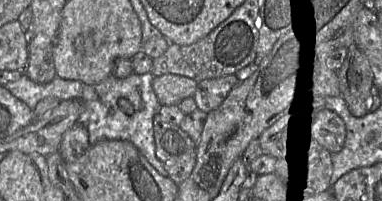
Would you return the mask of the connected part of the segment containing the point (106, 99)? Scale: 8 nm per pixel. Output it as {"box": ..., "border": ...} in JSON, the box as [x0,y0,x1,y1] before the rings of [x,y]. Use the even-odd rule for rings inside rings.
{"box":[80,72,166,176],"border":[[[149,72],[142,75],[131,73],[126,78],[116,78],[112,74],[95,85],[83,84],[80,100],[83,104],[84,115],[82,121],[85,123],[90,145],[101,140],[126,140],[131,142],[148,160],[148,162],[163,176],[166,176],[163,163],[156,157],[155,141],[153,136],[153,117],[161,107],[152,88],[154,76]],[[119,98],[128,99],[134,108],[132,115],[127,115],[118,106]]]}

